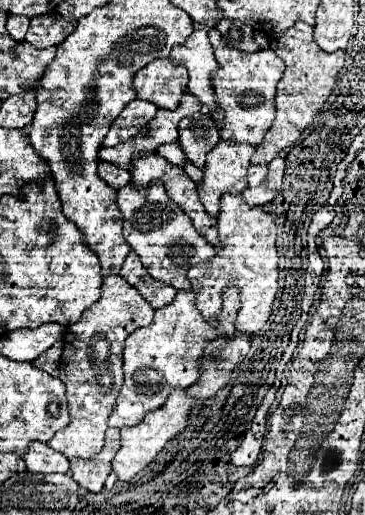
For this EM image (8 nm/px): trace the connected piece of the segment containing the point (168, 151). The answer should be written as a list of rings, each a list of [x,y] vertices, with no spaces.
[[[163,144],[163,146],[159,146],[157,154],[163,156],[169,164],[173,164],[173,166],[177,166],[177,168],[183,168],[183,166],[187,164],[187,156],[185,156],[185,152],[181,150],[179,144],[175,144],[175,146]]]

